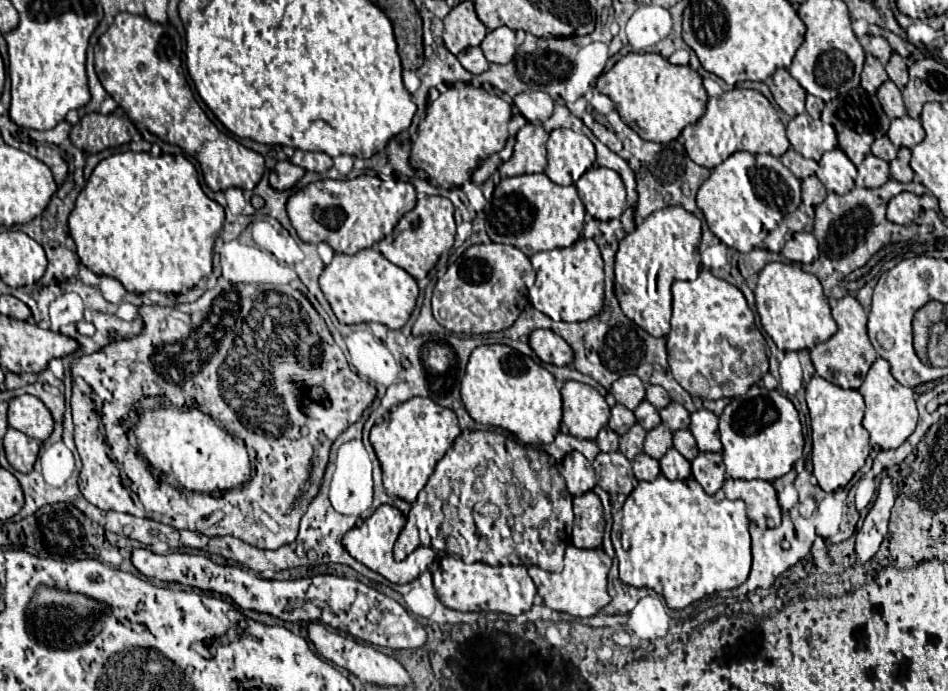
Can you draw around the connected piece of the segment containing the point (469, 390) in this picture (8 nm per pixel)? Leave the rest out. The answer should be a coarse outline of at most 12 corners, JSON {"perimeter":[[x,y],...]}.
{"perimeter":[[504,344],[478,346],[461,400],[526,446],[560,432],[554,376]]}

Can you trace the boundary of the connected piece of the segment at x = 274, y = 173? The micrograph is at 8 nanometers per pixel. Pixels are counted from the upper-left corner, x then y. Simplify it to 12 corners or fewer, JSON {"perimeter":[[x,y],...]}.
{"perimeter":[[290,160],[278,162],[270,170],[274,190],[294,188],[304,170]]}

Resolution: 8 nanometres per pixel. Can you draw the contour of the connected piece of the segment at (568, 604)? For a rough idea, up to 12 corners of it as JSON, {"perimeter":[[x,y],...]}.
{"perimeter":[[570,544],[562,572],[530,566],[548,608],[590,618],[612,600],[612,560]]}

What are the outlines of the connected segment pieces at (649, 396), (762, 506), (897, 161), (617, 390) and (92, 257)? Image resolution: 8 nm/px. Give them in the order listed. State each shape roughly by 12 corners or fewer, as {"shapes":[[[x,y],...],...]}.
{"shapes":[[[646,386],[646,400],[658,410],[670,404],[662,386]],[[726,478],[728,500],[744,500],[752,522],[780,524],[776,490],[766,480]],[[900,148],[890,162],[890,174],[898,182],[912,182],[910,150]],[[622,376],[612,384],[612,396],[628,410],[644,400],[638,376]],[[120,152],[68,216],[134,294],[212,274],[224,208],[184,155]]]}

